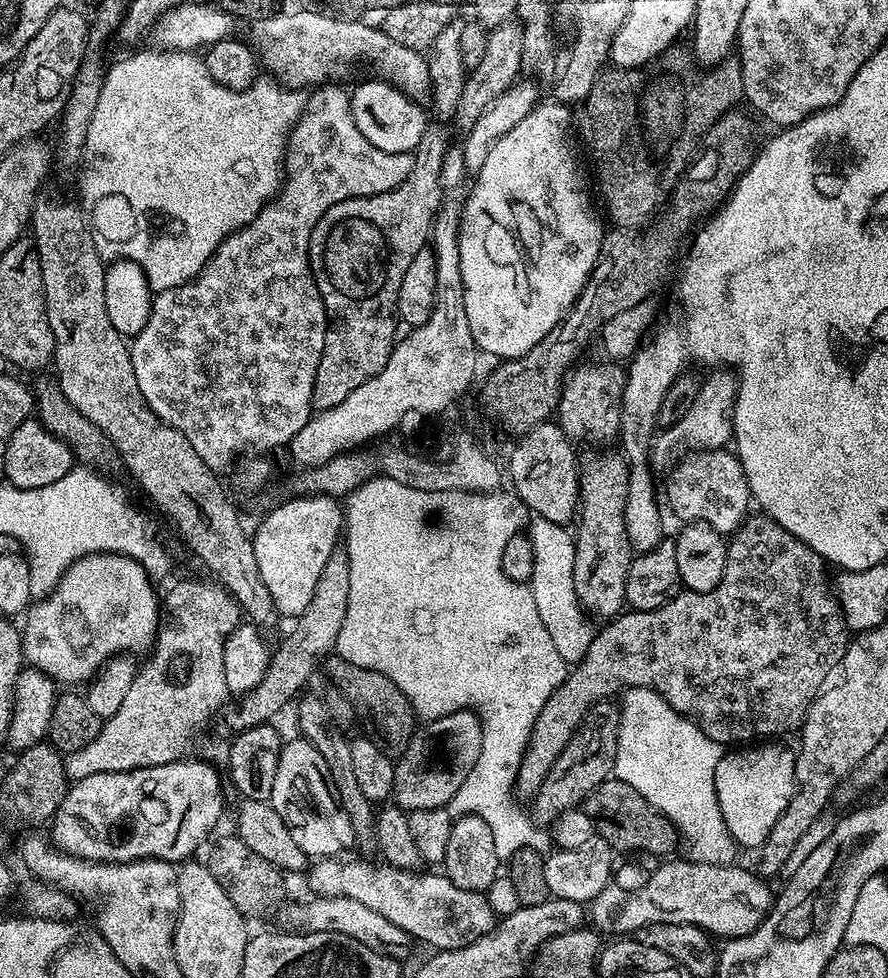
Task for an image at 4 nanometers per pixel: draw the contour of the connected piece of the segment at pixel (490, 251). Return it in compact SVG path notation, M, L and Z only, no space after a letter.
M560 102L537 103L514 130L507 132L486 154L486 162L482 162L479 172L475 173L476 180L467 189L468 201L465 199L462 204L460 214L460 237L458 238L458 254L460 255L460 265L462 266L462 282L464 283L464 301L466 302L466 318L470 322L472 337L477 349L481 353L489 352L496 358L504 360L514 359L526 354L536 343L542 341L546 336L553 332L556 325L568 313L568 309L579 298L580 292L590 279L593 272L597 271L592 264L592 257L596 254L597 241L601 241L606 233L605 226L600 225L600 220L596 208L588 206L585 200L584 187L581 179L577 177L576 168L573 167L572 155L569 153L569 143L566 142L565 133L570 128L570 112L563 103Z

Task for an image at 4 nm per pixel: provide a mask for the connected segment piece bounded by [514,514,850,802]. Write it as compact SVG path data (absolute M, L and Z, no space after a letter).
M763 514L749 515L741 524L740 529L731 533L727 546L726 570L722 570L722 582L718 582L718 586L714 586L714 590L709 592L677 591L676 595L664 603L661 608L655 608L649 612L625 611L623 614L609 619L607 621L608 628L602 629L601 632L599 629L593 635L584 657L569 671L568 677L557 686L554 694L550 694L550 698L546 698L546 706L542 706L542 710L534 722L534 730L530 734L524 757L516 774L514 796L517 801L528 802L536 795L546 774L554 766L558 754L562 754L562 750L566 746L566 742L570 742L574 730L578 730L582 718L588 713L588 707L598 703L599 700L615 697L615 692L620 694L629 688L655 688L656 692L675 712L689 718L698 718L698 723L705 734L710 739L717 740L721 746L736 746L741 742L755 741L757 738L784 738L780 736L786 735L787 732L795 733L799 729L812 704L812 697L820 691L826 674L830 674L830 670L834 670L834 666L838 666L838 662L844 657L844 651L847 650L850 643L850 632L844 622L844 613L840 611L840 601L836 599L836 593L830 587L830 576L828 580L829 565L814 550L810 550L810 546L806 546L798 538L794 538L794 534L790 534L782 526L778 526L778 522L774 522L771 516Z

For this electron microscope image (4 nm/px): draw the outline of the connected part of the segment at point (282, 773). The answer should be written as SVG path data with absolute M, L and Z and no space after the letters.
M295 738L283 745L280 750L280 765L278 766L278 774L274 774L274 790L272 791L272 799L270 801L274 810L278 810L278 814L286 822L286 826L290 830L290 834L294 838L294 842L298 842L298 846L310 858L336 858L344 852L348 847L356 844L356 832L350 826L350 818L345 814L344 809L340 807L340 802L336 798L336 793L330 783L329 777L326 775L325 769L322 767L320 755L314 750L314 746L309 740L303 738Z

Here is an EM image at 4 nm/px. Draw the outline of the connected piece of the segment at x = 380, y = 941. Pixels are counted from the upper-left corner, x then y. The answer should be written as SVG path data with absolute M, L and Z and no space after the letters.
M313 895L312 900L305 904L287 905L288 920L293 929L300 932L333 932L334 934L346 934L366 946L377 949L386 956L404 958L408 947L414 944L413 937L402 931L390 918L382 918L378 910L370 910L370 906L362 906L354 898L342 898L341 896L318 896Z

